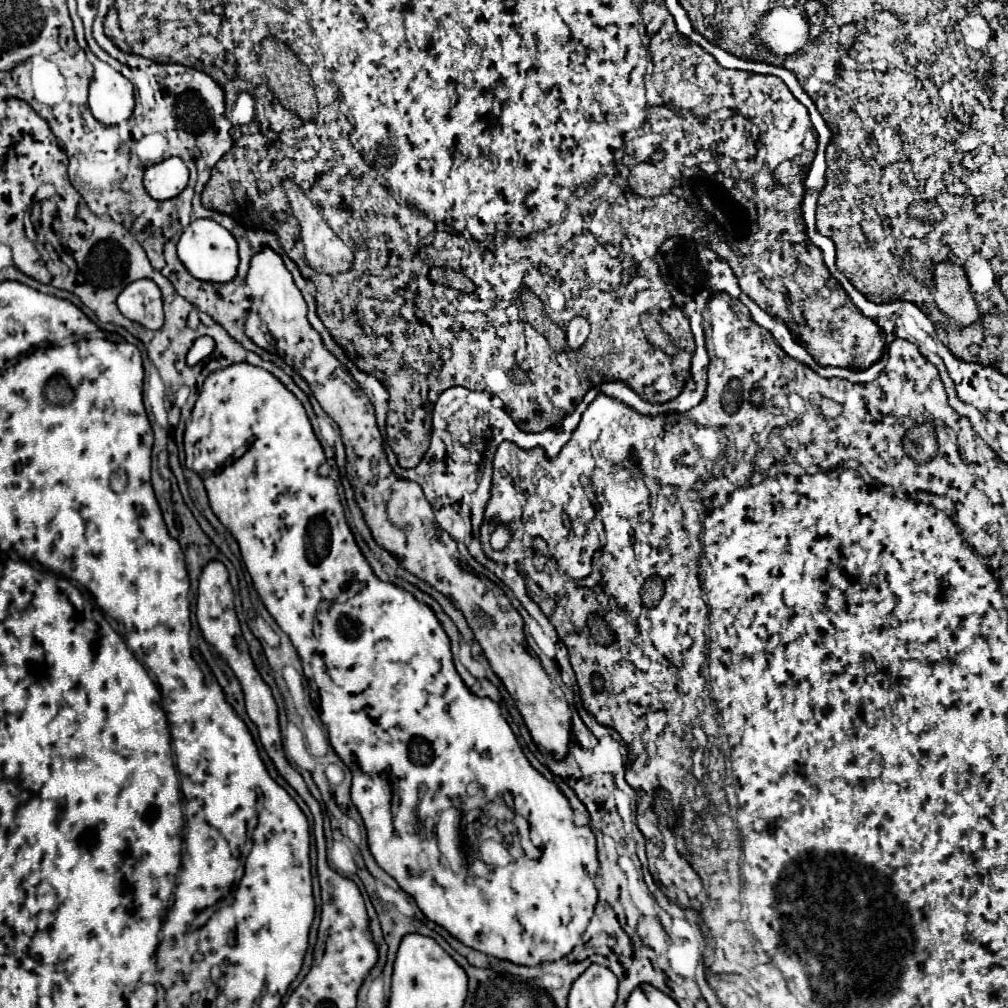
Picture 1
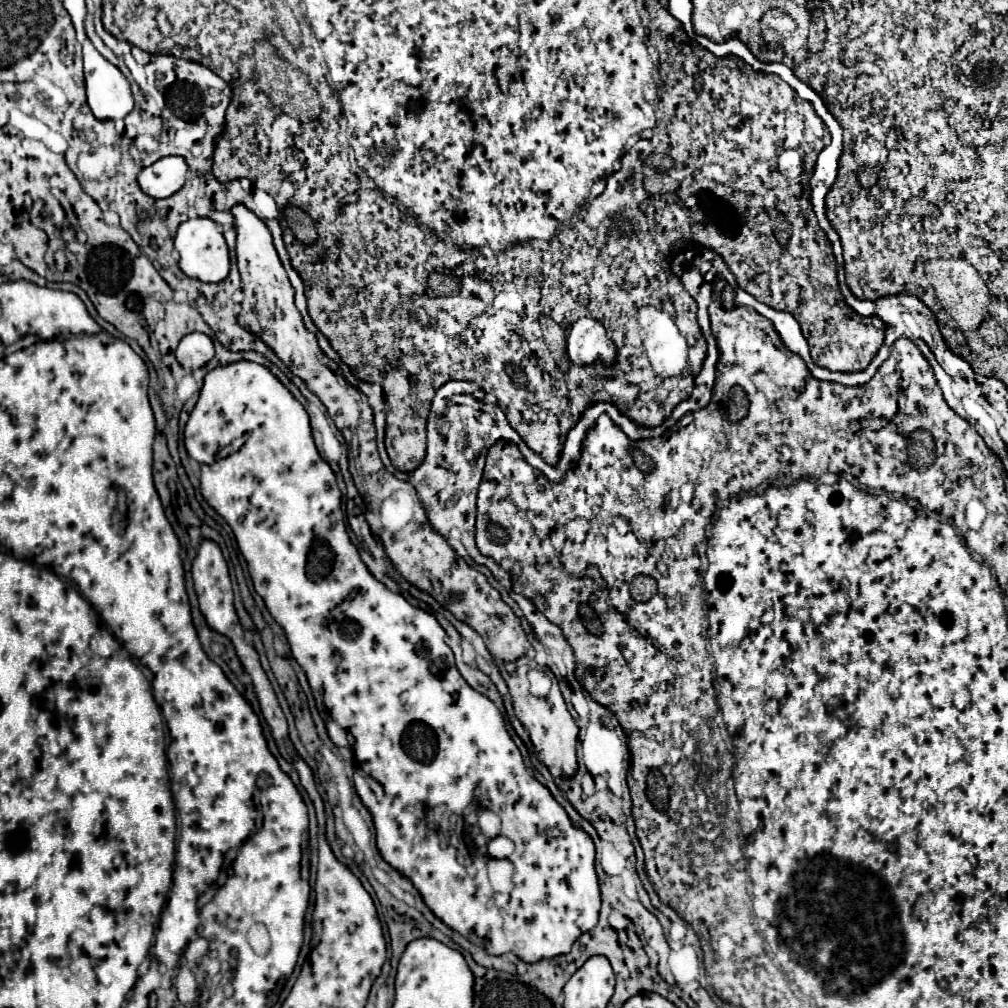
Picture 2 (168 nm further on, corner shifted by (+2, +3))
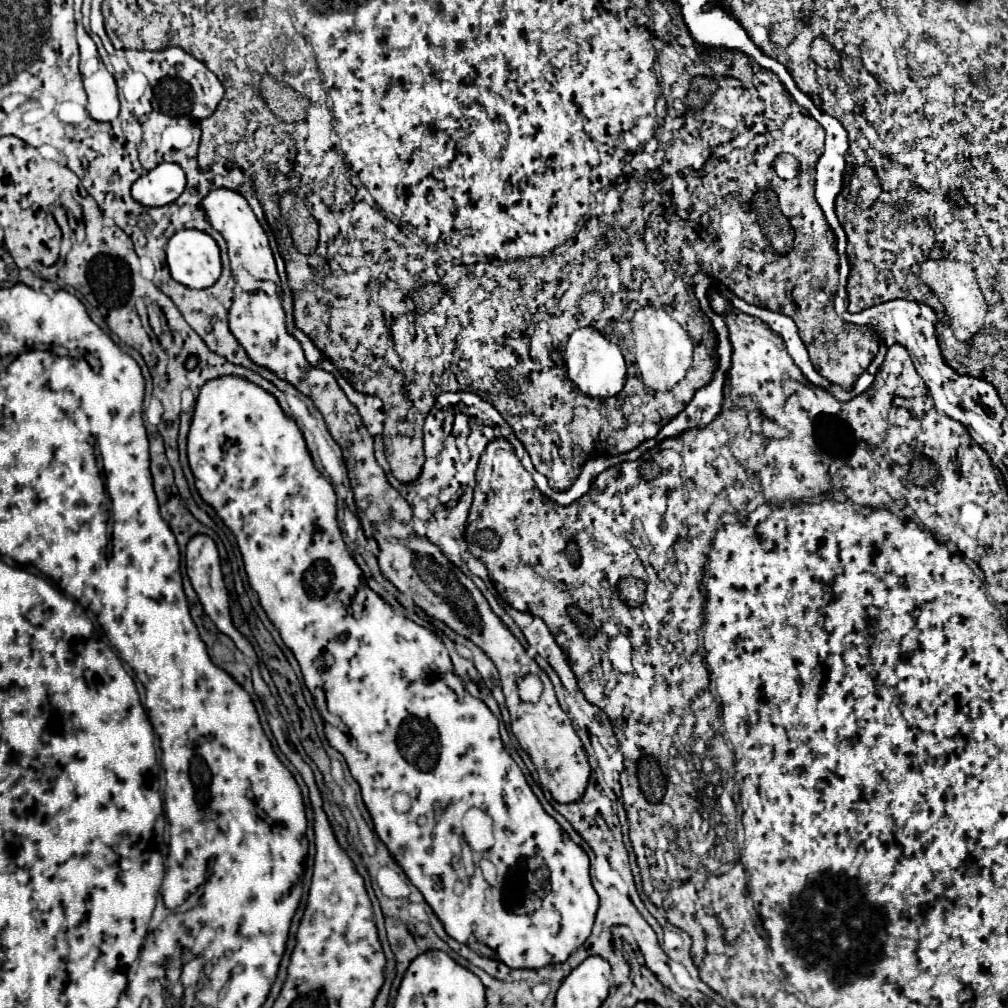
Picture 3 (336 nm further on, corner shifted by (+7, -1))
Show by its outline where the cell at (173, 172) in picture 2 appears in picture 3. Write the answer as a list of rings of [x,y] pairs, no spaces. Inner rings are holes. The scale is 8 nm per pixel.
[[[160,164],[132,184],[132,198],[148,208],[166,206],[184,192],[184,186],[186,176],[178,164]]]

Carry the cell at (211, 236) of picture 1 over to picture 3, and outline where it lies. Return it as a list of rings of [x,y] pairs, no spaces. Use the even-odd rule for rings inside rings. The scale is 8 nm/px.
[[[180,230],[176,232],[166,246],[166,262],[170,268],[170,274],[176,282],[184,284],[186,288],[194,288],[194,290],[202,290],[212,286],[222,272],[220,266],[220,250],[218,244],[214,242],[212,236],[200,232],[200,230]]]

